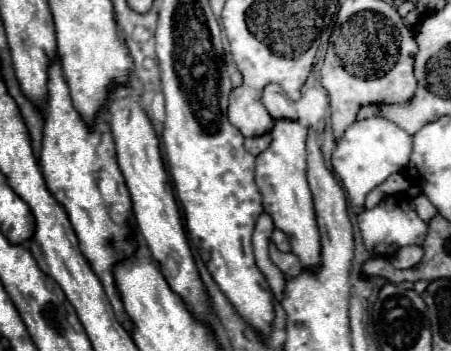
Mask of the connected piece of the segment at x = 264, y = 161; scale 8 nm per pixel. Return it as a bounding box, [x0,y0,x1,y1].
[256,121,320,271]

